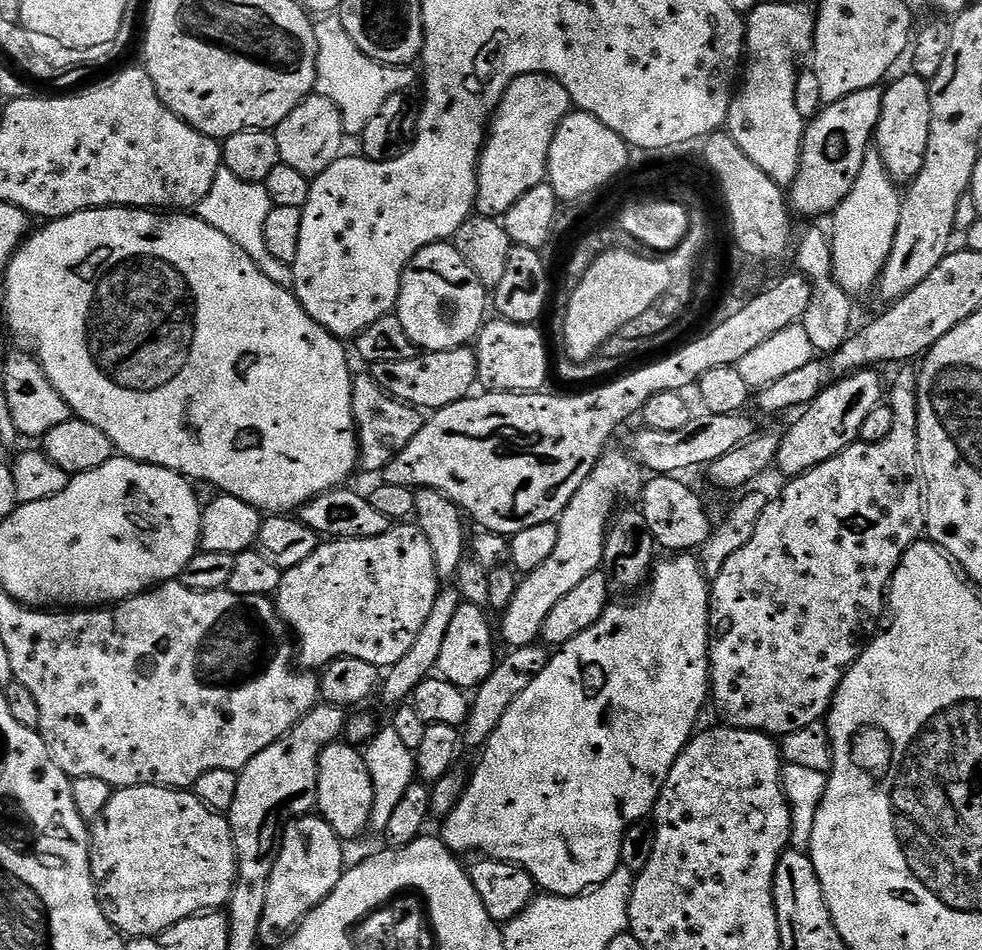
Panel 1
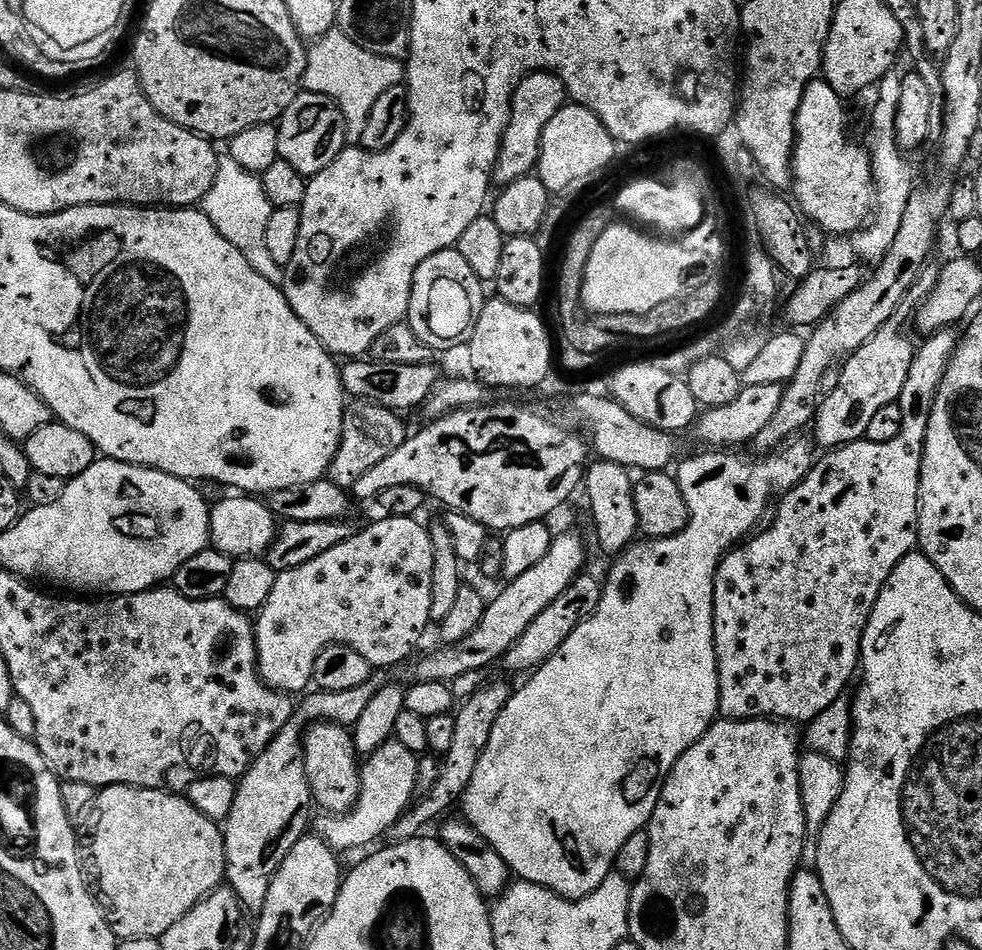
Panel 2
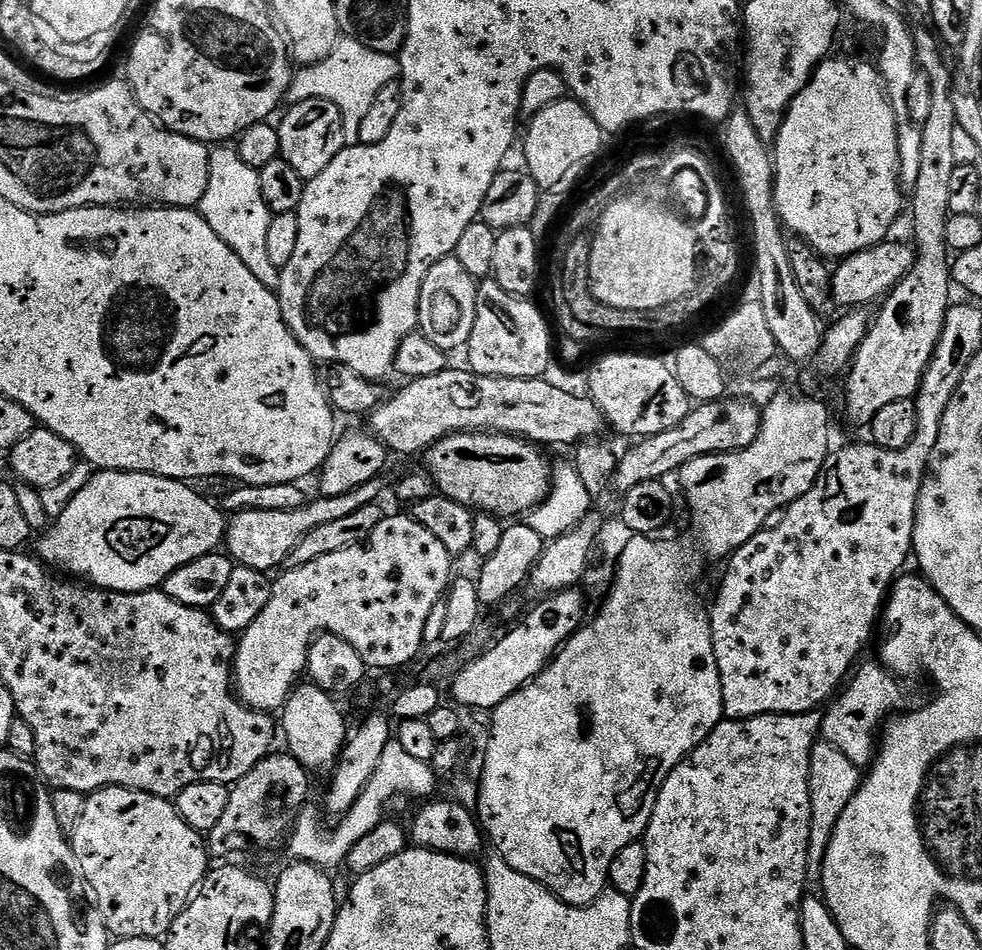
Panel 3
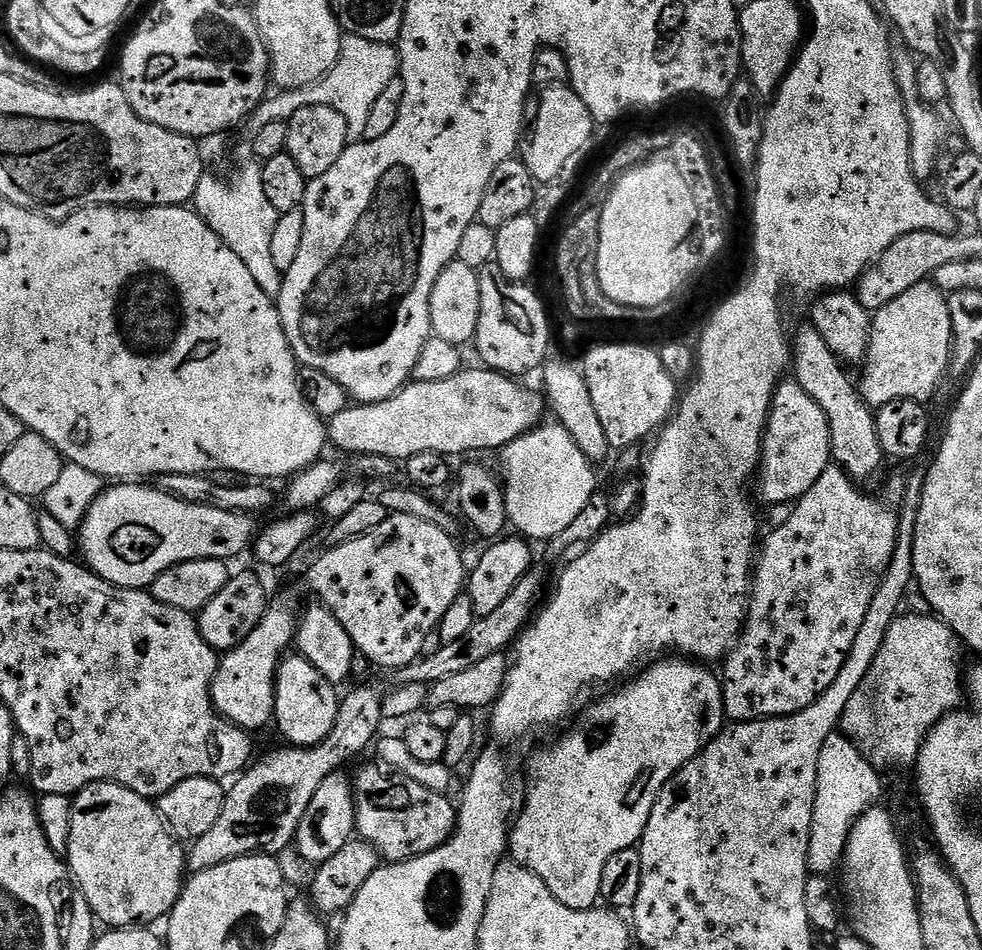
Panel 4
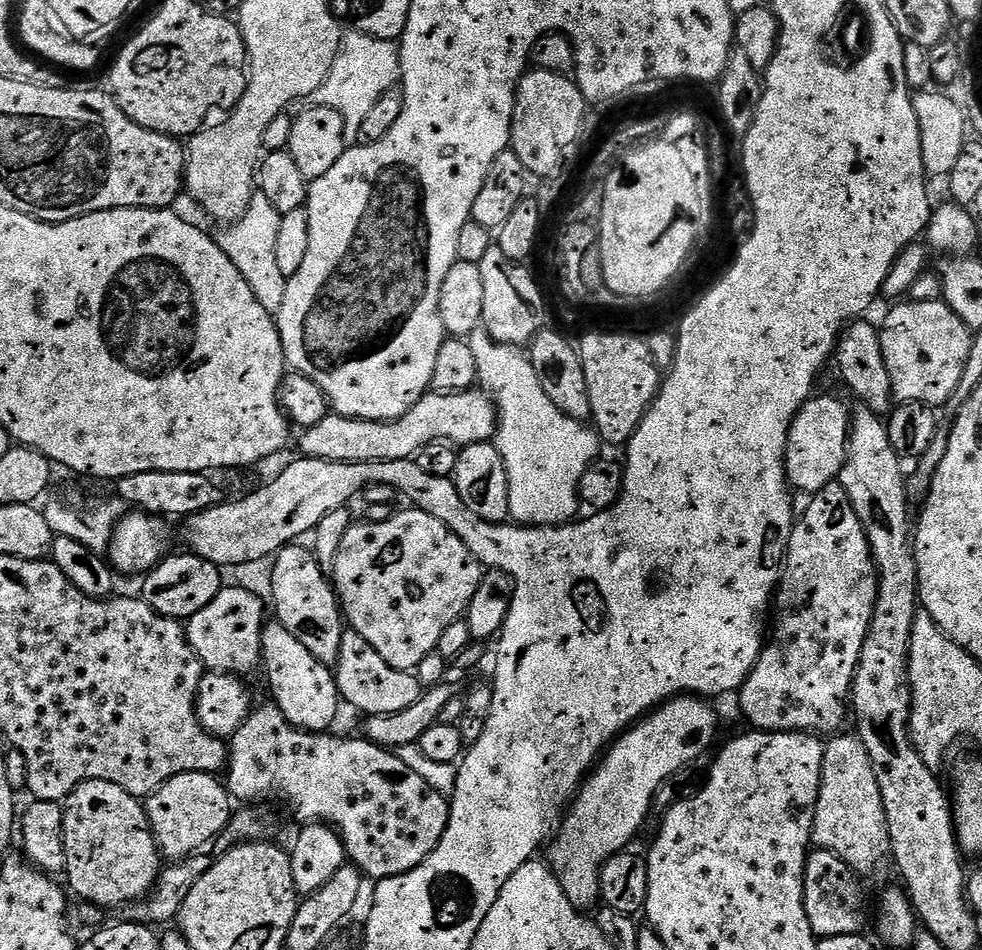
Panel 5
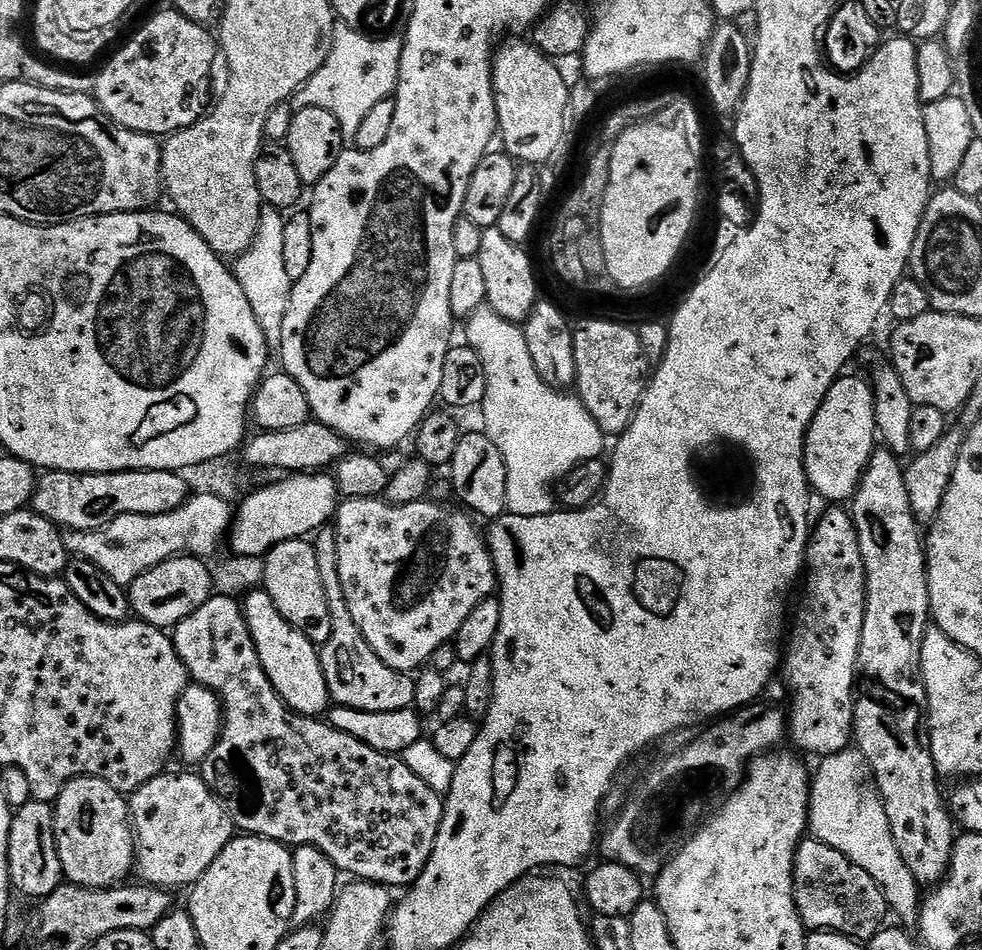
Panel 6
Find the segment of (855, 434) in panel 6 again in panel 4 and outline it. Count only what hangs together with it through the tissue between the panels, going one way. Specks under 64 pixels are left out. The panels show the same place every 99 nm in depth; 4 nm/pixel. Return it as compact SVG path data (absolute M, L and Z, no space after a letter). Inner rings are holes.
M794 378L781 380L772 396L772 410L764 428L762 459L758 469L760 496L765 505L801 500L832 463L830 422L822 406L818 406L818 402L814 402L814 398L810 398L810 394L806 394Z

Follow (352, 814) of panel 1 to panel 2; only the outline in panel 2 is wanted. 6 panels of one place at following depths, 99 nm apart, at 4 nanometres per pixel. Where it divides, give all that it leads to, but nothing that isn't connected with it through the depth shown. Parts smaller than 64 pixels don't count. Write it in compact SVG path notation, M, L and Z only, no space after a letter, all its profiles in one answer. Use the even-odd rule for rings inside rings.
M313 724L304 733L304 769L315 807L321 813L342 816L352 811L360 797L361 767L349 729L337 724Z

